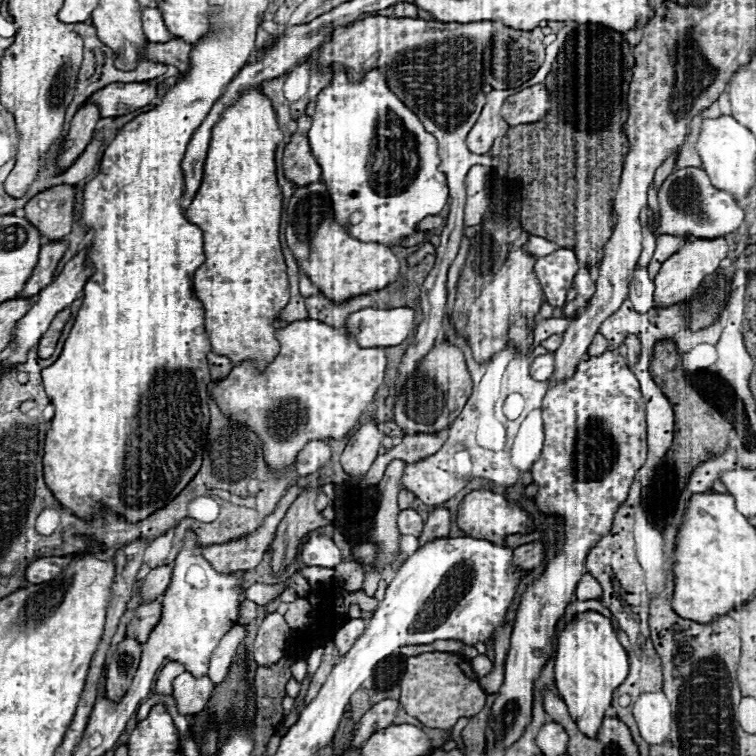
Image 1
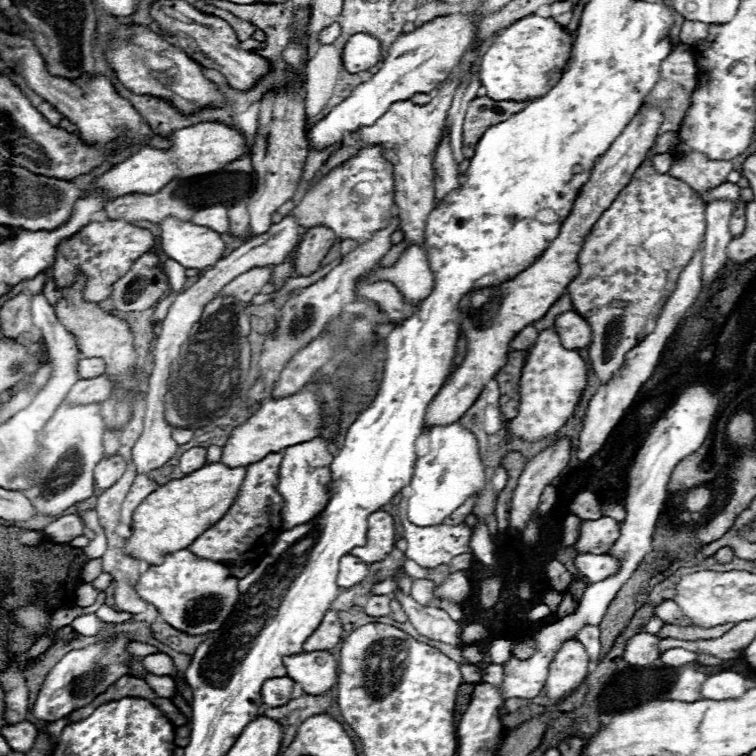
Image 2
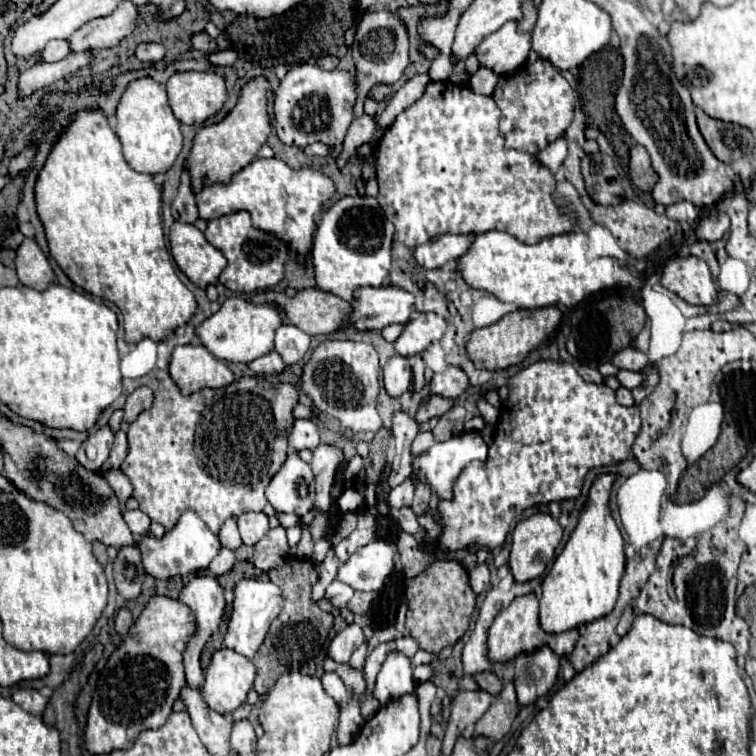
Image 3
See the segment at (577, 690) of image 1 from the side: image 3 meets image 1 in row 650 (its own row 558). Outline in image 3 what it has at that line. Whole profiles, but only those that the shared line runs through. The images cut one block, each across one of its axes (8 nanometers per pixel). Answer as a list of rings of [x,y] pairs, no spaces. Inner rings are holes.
[[[598,474],[590,486],[588,500],[580,510],[578,526],[570,534],[564,550],[554,560],[542,582],[540,624],[548,632],[564,632],[580,624],[588,624],[612,612],[618,600],[618,586],[626,566],[624,540],[610,514],[610,490],[616,474]]]

